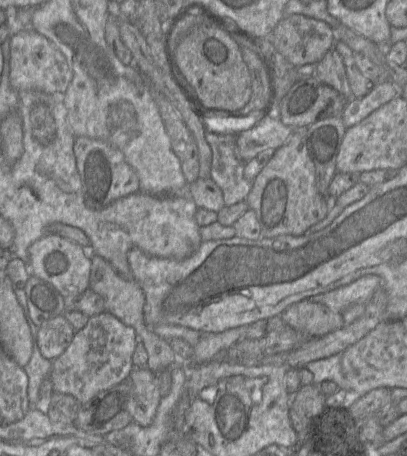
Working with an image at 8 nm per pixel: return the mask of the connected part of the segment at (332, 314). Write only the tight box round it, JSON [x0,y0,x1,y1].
[281,299,345,337]

